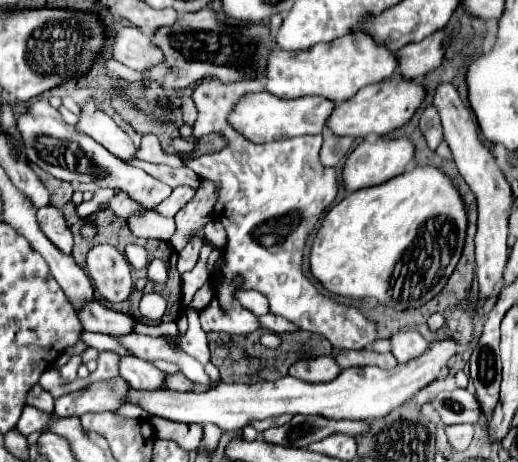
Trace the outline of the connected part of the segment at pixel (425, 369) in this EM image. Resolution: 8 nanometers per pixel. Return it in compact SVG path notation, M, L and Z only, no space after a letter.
M452 337L438 339L428 343L428 349L408 363L398 363L394 369L380 369L380 367L358 367L358 369L344 369L340 377L330 383L304 383L294 377L282 377L274 383L254 383L254 385L240 385L240 383L220 383L204 393L198 391L172 391L172 389L154 389L154 391L138 391L128 389L126 403L142 407L148 415L164 417L170 421L180 423L214 423L224 431L240 431L252 419L266 419L278 417L282 413L290 415L322 415L332 419L362 419L372 421L378 417L388 415L404 401L414 397L416 391L428 387L440 377L440 371L448 367L450 359L456 355L458 341Z

